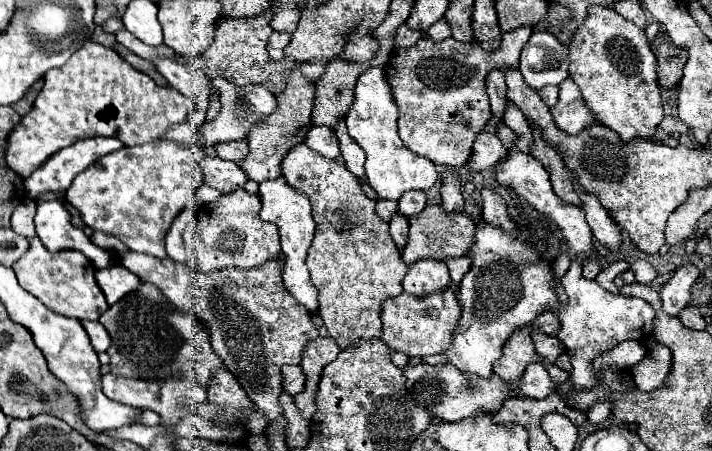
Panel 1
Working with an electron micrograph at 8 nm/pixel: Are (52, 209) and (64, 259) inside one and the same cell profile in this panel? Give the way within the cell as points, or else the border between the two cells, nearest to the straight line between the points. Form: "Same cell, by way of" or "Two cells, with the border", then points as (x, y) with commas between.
Two cells, with the border (37, 202), (34, 223), (41, 242), (51, 252), (58, 252), (60, 249), (79, 250), (79, 252), (88, 256), (89, 260), (93, 261), (96, 269)

